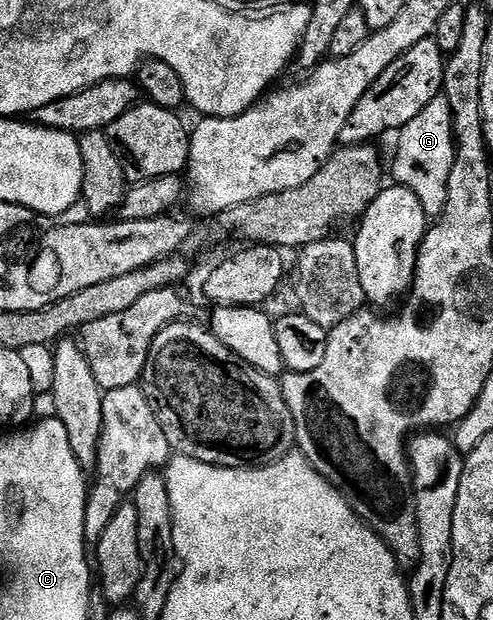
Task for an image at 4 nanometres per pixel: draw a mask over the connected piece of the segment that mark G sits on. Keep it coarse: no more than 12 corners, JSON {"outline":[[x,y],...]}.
{"outline":[[448,99],[402,128],[392,180],[429,217],[448,199],[455,160]]}

